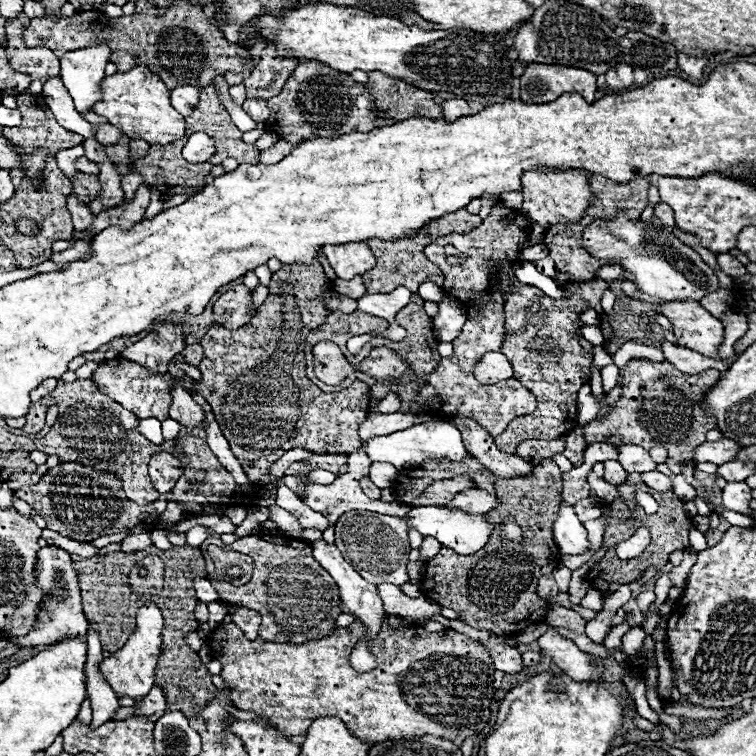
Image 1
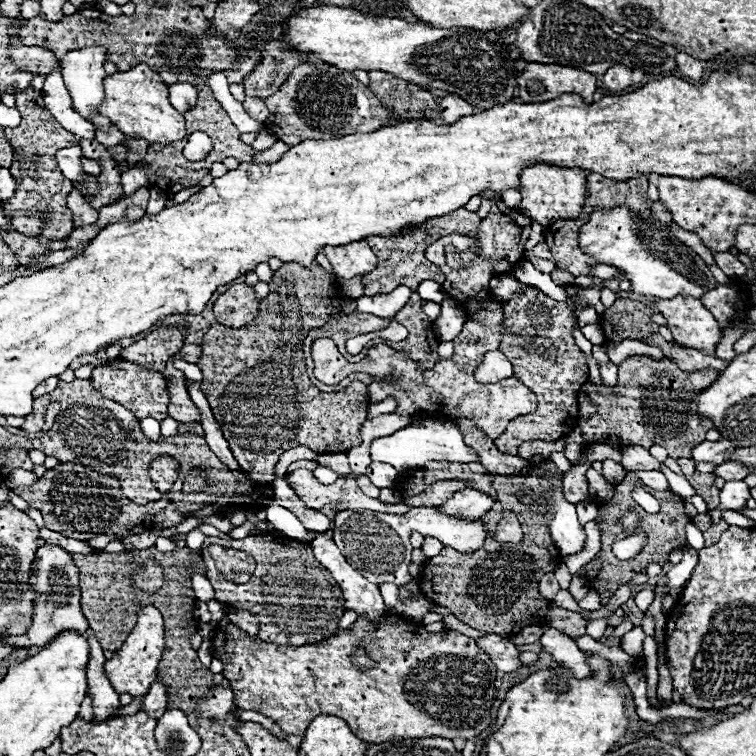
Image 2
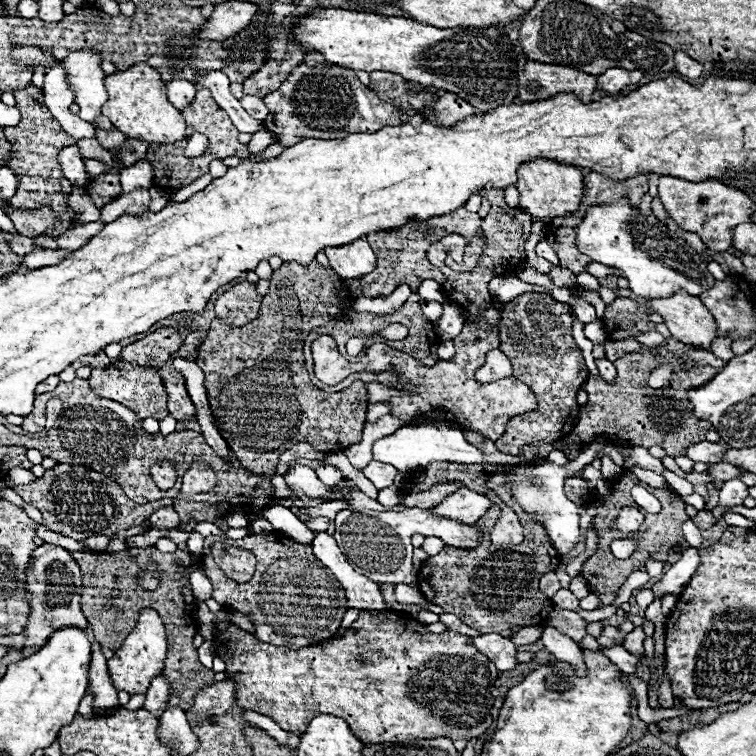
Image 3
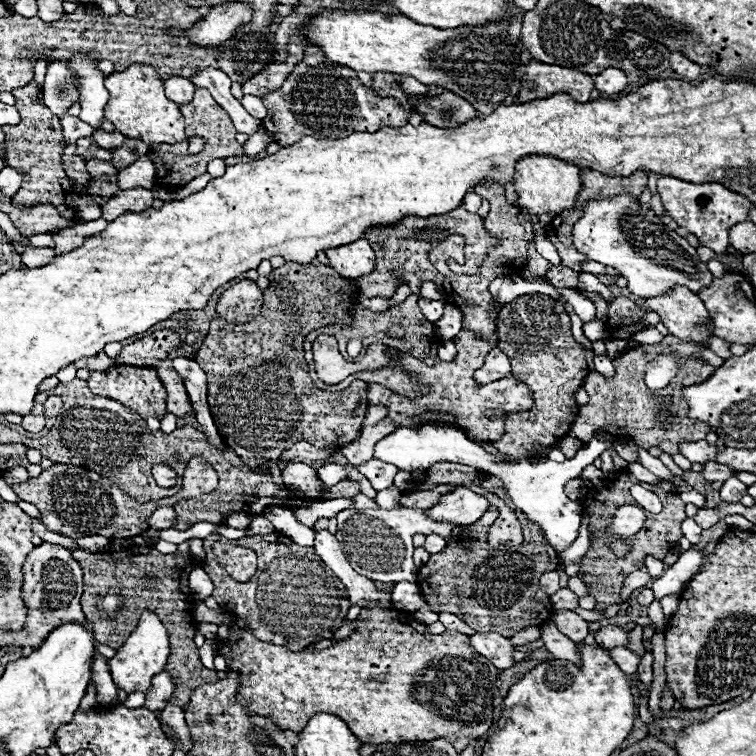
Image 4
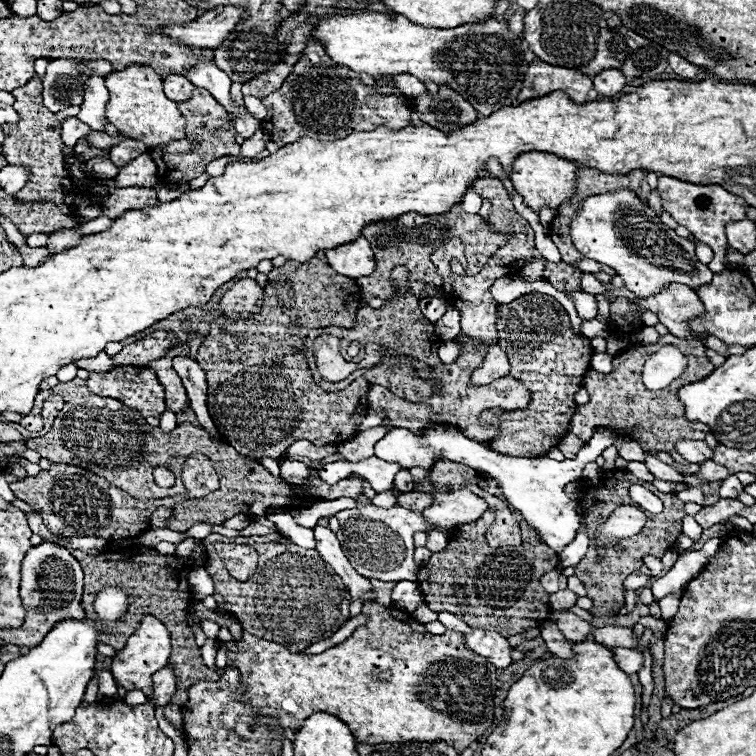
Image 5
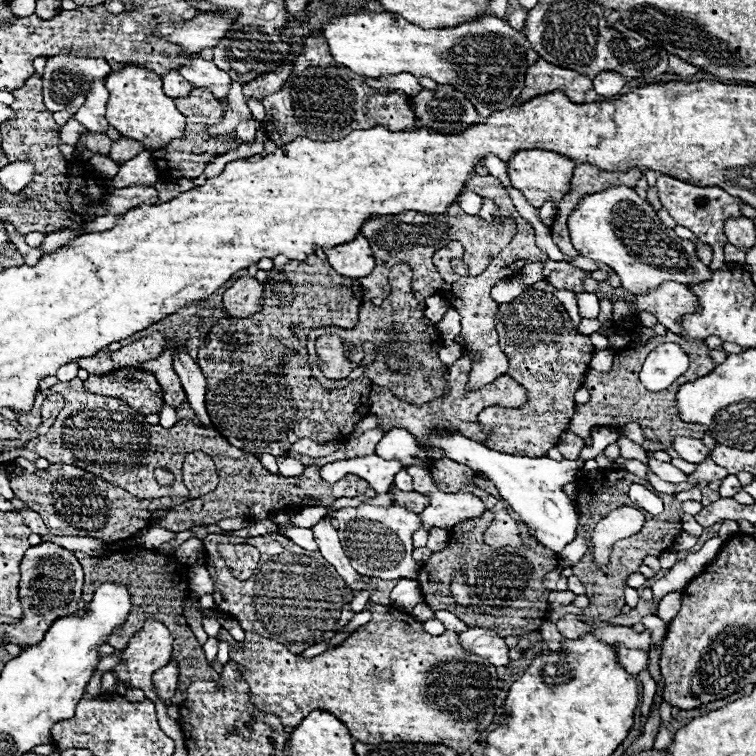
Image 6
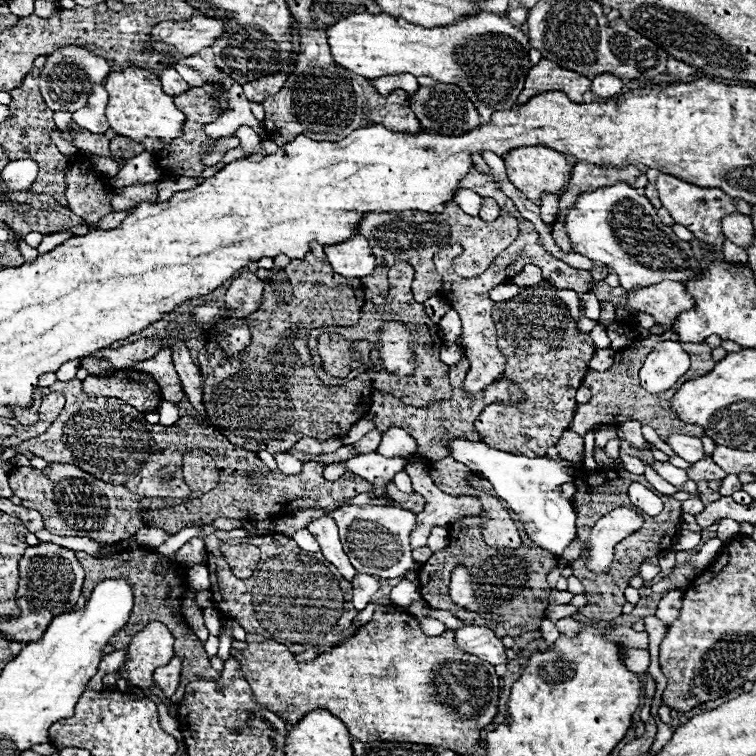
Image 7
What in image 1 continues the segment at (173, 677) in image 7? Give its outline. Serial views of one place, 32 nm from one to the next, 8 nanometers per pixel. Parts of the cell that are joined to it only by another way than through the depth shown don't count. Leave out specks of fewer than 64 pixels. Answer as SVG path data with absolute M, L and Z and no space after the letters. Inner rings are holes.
M158 684L152 686L150 694L144 696L138 706L136 706L136 714L144 714L152 720L158 720L162 714L166 712L166 698L162 694L162 688Z

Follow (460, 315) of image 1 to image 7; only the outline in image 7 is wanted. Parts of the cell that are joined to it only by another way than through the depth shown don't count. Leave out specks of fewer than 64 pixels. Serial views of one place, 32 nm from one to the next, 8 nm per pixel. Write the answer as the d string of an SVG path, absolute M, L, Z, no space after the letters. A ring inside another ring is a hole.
M448 310L438 326L440 326L444 342L456 342L462 334L462 326L460 326L460 318L456 310Z

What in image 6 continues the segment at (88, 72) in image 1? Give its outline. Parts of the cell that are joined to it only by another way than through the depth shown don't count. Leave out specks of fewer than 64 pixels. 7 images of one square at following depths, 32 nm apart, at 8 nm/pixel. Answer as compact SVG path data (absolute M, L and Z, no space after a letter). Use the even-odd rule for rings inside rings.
M92 82L90 92L86 94L86 102L74 114L74 120L78 120L90 132L106 132L108 130L108 122L104 118L106 102L108 102L108 90L104 88L104 82Z

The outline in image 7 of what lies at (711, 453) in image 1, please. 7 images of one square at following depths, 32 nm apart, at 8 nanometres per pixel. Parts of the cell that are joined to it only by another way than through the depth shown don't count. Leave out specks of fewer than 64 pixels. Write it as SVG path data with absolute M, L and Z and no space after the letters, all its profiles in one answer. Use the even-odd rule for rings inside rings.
M670 434L666 438L666 444L680 456L684 458L686 462L696 462L696 460L702 460L704 456L704 448L702 448L702 442L694 436L686 436L686 434Z

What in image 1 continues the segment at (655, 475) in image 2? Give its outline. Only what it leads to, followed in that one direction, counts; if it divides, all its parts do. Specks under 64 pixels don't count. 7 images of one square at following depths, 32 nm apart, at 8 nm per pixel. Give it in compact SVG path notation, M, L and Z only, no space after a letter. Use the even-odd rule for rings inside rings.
M658 470L642 472L642 474L640 474L640 478L642 478L642 482L644 482L646 486L650 486L650 488L654 488L654 490L658 490L658 492L668 492L668 490L672 490L670 478L668 478L668 476L664 476L664 474L662 474L662 472L658 472Z

